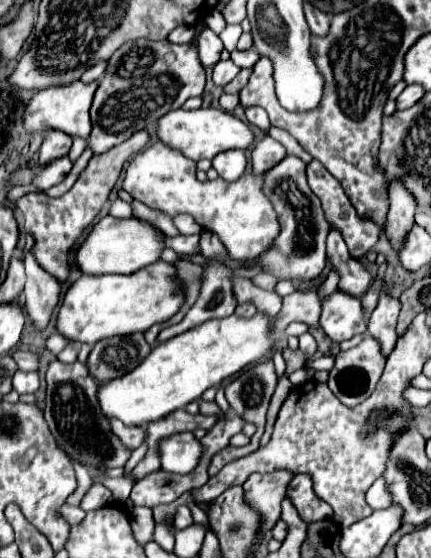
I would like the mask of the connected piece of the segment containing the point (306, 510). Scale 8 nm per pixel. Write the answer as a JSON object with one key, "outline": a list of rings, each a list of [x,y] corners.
{"outline":[[[297,474],[291,480],[291,484],[287,486],[285,496],[291,500],[291,504],[299,512],[301,520],[305,520],[305,522],[313,522],[319,518],[331,518],[331,514],[333,514],[333,510],[327,508],[325,502],[319,502],[319,498],[315,498],[311,478],[307,478],[307,474]]]}

